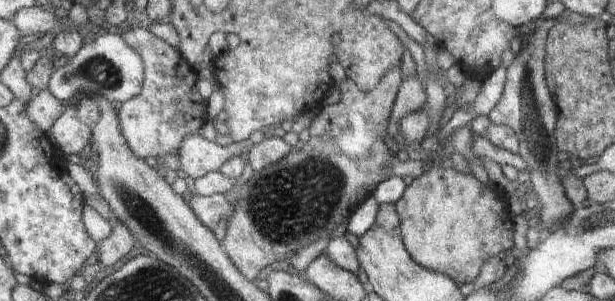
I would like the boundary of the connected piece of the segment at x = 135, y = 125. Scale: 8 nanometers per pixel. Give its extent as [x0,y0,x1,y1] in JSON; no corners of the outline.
[117,28,211,161]

